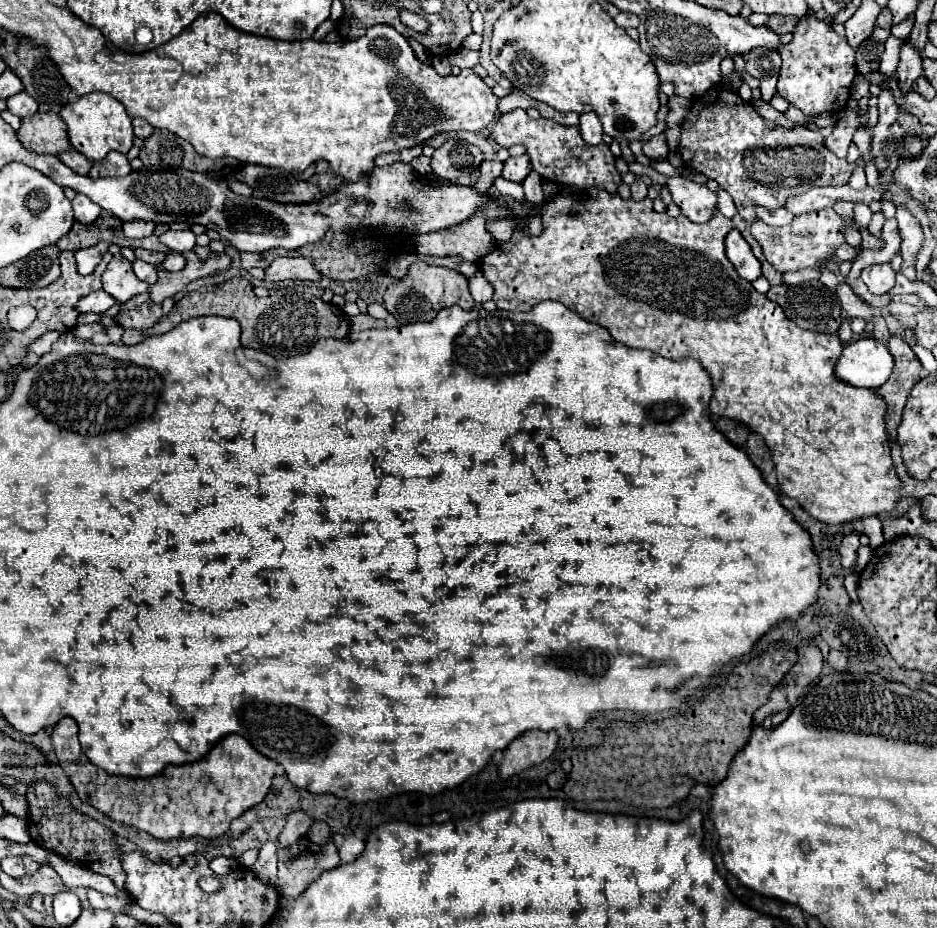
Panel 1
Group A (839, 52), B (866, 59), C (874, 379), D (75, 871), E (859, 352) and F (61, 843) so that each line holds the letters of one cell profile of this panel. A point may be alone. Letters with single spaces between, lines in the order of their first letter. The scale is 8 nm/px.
A
B
C E
D
F

